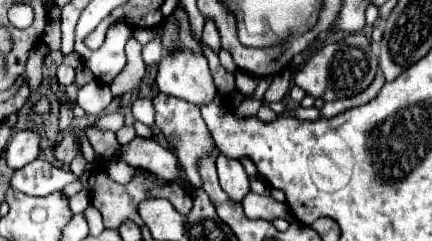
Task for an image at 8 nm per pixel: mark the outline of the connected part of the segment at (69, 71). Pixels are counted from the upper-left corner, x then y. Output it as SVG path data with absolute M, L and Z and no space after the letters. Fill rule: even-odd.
M59 65L59 67L57 67L57 79L59 79L59 85L61 85L61 87L71 85L73 79L75 79L73 67L69 67L69 65Z

